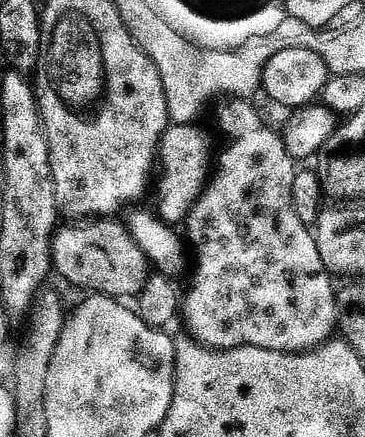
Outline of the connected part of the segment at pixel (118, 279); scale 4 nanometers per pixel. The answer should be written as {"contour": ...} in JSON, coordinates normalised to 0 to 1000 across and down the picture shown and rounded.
{"contour":[[[233,501],[216,503],[227,506],[216,506],[195,519],[170,517],[142,542],[142,609],[153,627],[162,625],[200,652],[249,661],[238,666],[326,684],[342,684],[353,673],[362,677],[389,661],[395,645],[414,629],[414,609],[397,577],[373,556],[345,513],[329,503],[321,508],[299,501],[249,510],[233,508],[241,506]]]}

